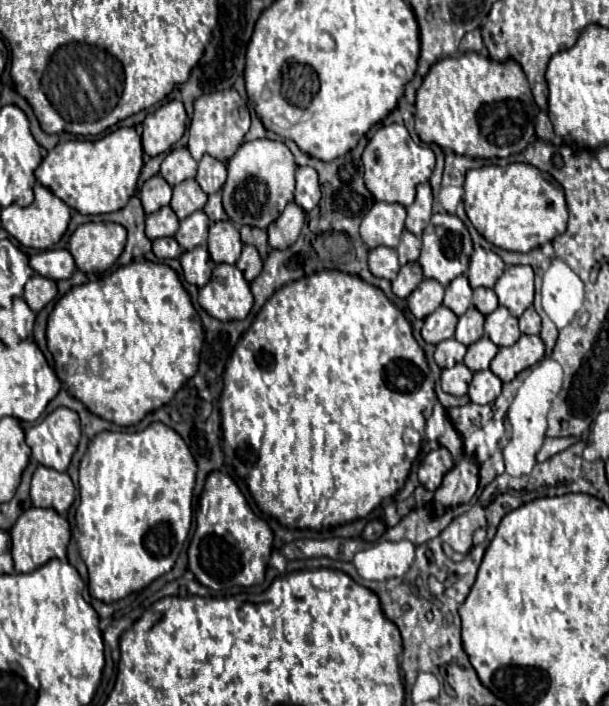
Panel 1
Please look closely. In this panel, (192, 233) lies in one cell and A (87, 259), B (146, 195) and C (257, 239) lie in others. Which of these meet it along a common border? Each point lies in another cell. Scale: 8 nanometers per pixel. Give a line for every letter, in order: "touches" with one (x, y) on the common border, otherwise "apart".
A: apart
B: apart
C: apart

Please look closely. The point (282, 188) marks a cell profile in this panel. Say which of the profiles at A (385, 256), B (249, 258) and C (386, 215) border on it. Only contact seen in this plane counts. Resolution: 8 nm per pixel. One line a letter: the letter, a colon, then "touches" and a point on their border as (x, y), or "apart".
A: apart
B: apart
C: apart

